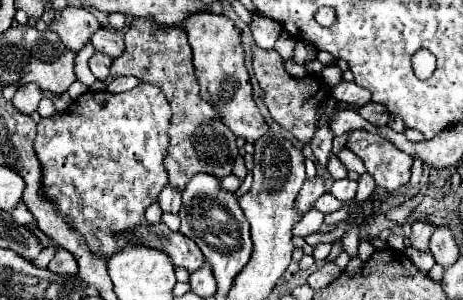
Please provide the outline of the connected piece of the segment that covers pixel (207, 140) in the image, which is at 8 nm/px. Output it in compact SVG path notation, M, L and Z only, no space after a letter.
M135 17L129 31L125 33L125 51L111 65L111 77L133 75L139 81L159 87L171 105L171 125L169 125L169 147L165 153L165 169L169 181L183 189L187 179L195 173L219 175L221 179L231 173L237 157L235 135L223 127L219 113L211 103L199 97L199 83L193 67L193 53L187 43L187 35L179 25L163 27L153 19Z

